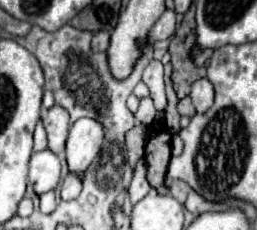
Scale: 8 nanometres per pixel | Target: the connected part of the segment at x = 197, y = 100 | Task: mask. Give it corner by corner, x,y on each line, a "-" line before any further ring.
202,78
198,82
192,84
192,92
190,92
190,98
196,106
196,112
198,114
204,114
212,104
214,104
214,88
210,84
210,80

